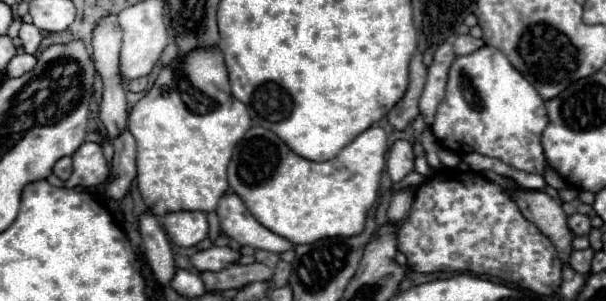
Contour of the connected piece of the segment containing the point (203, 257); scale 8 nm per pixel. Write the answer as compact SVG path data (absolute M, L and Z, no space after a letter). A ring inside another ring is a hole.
M211 247L207 251L199 251L191 257L191 263L199 269L199 271L221 271L233 263L237 263L241 259L241 249L233 249L233 247Z

